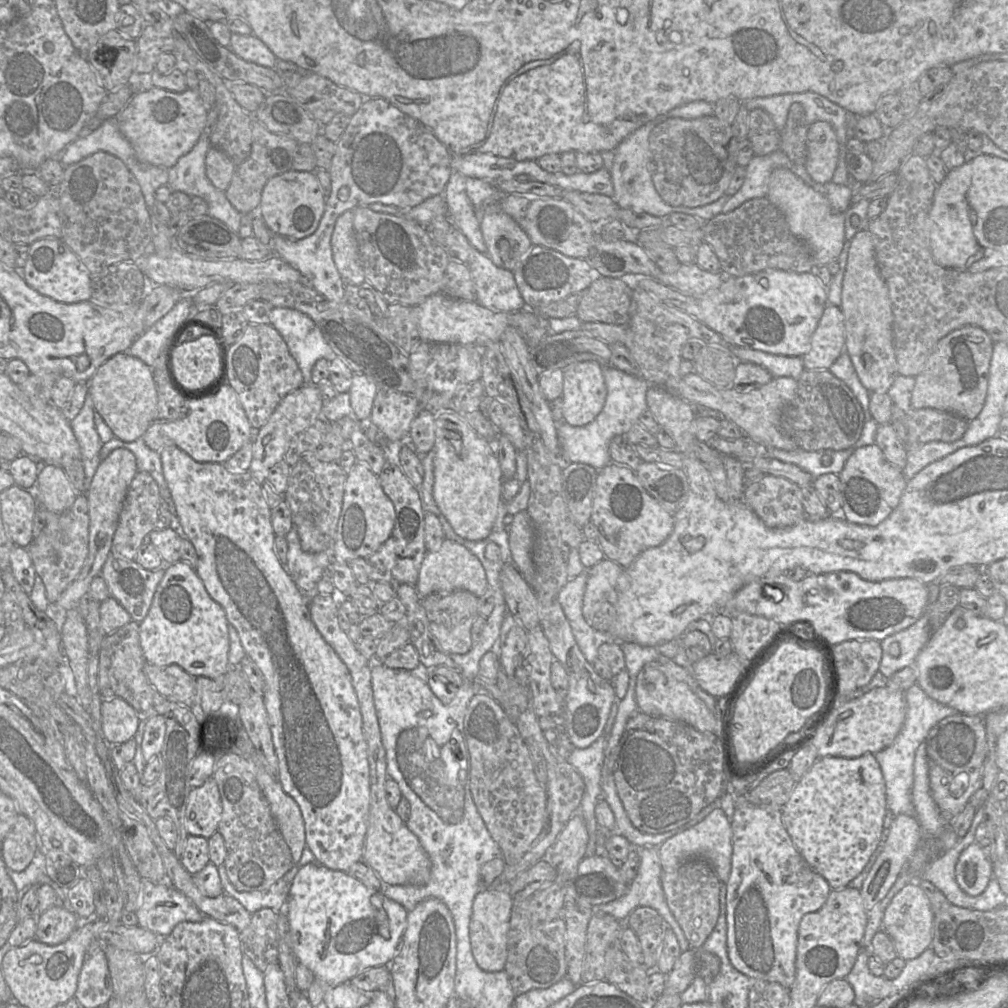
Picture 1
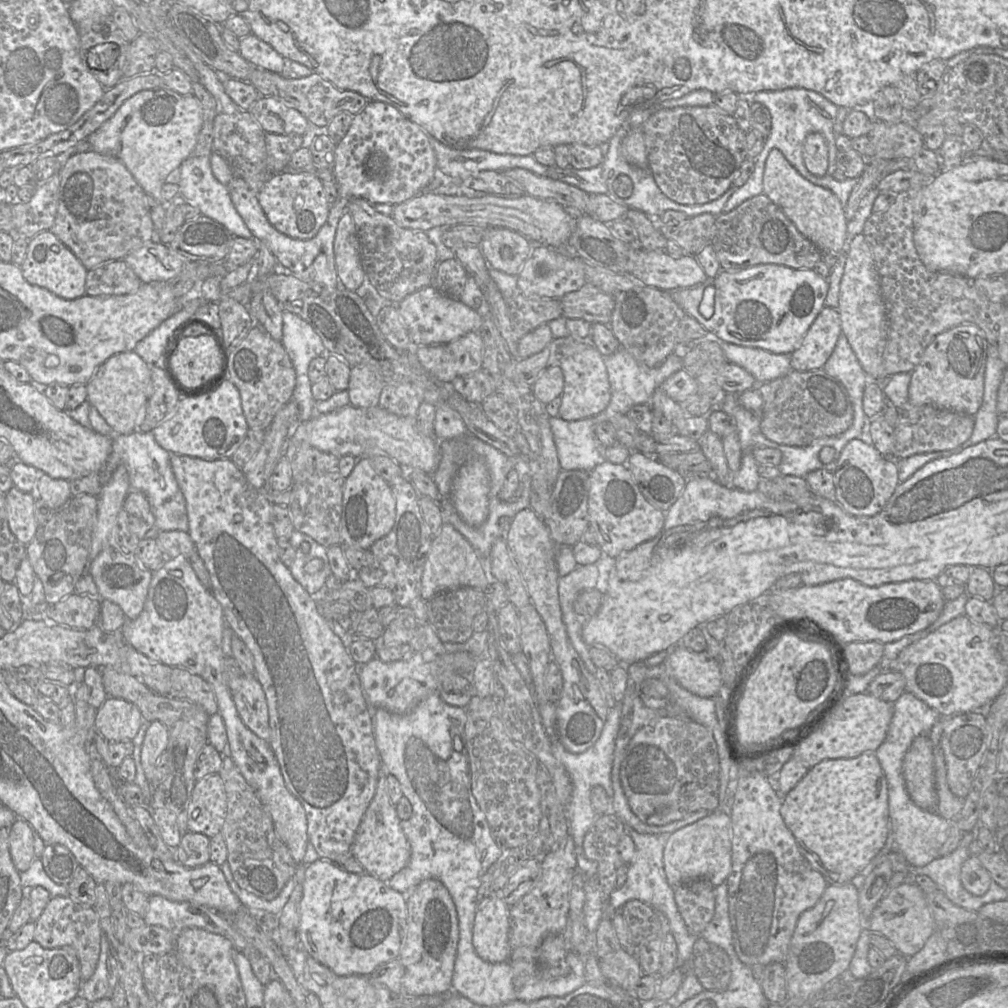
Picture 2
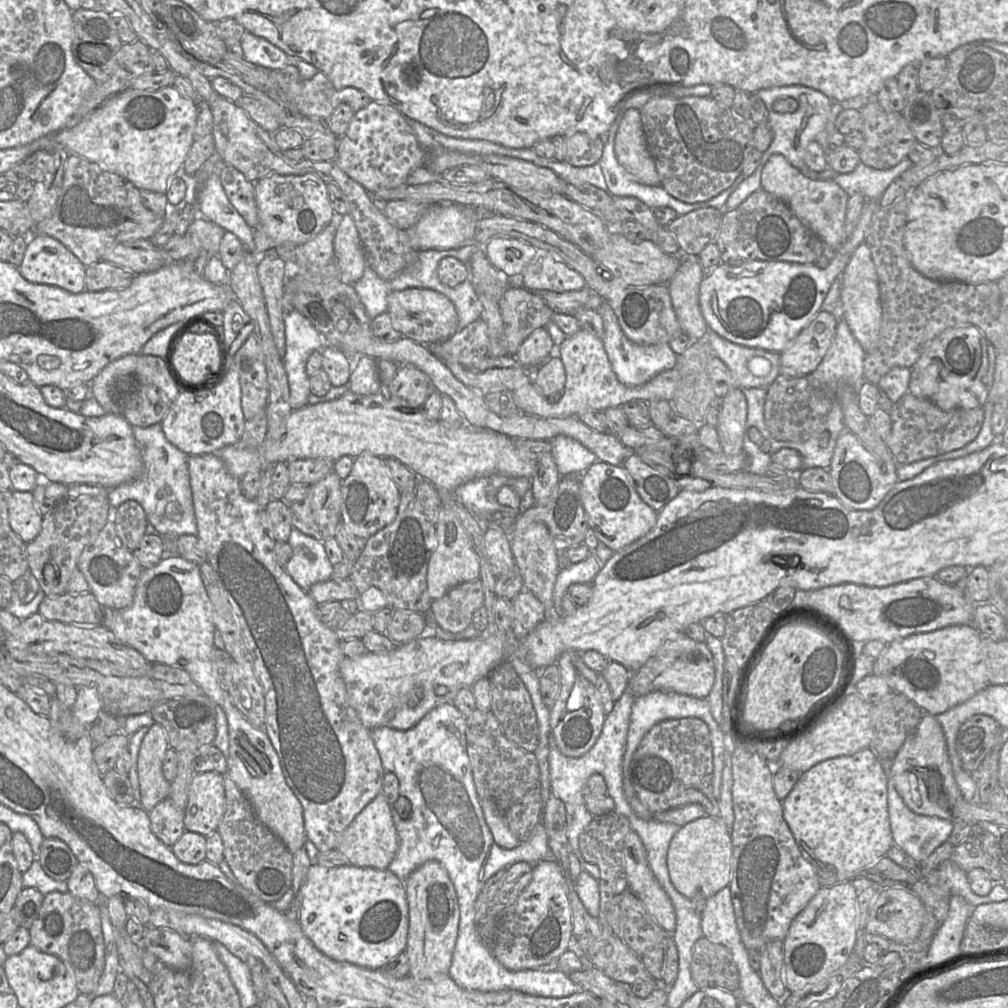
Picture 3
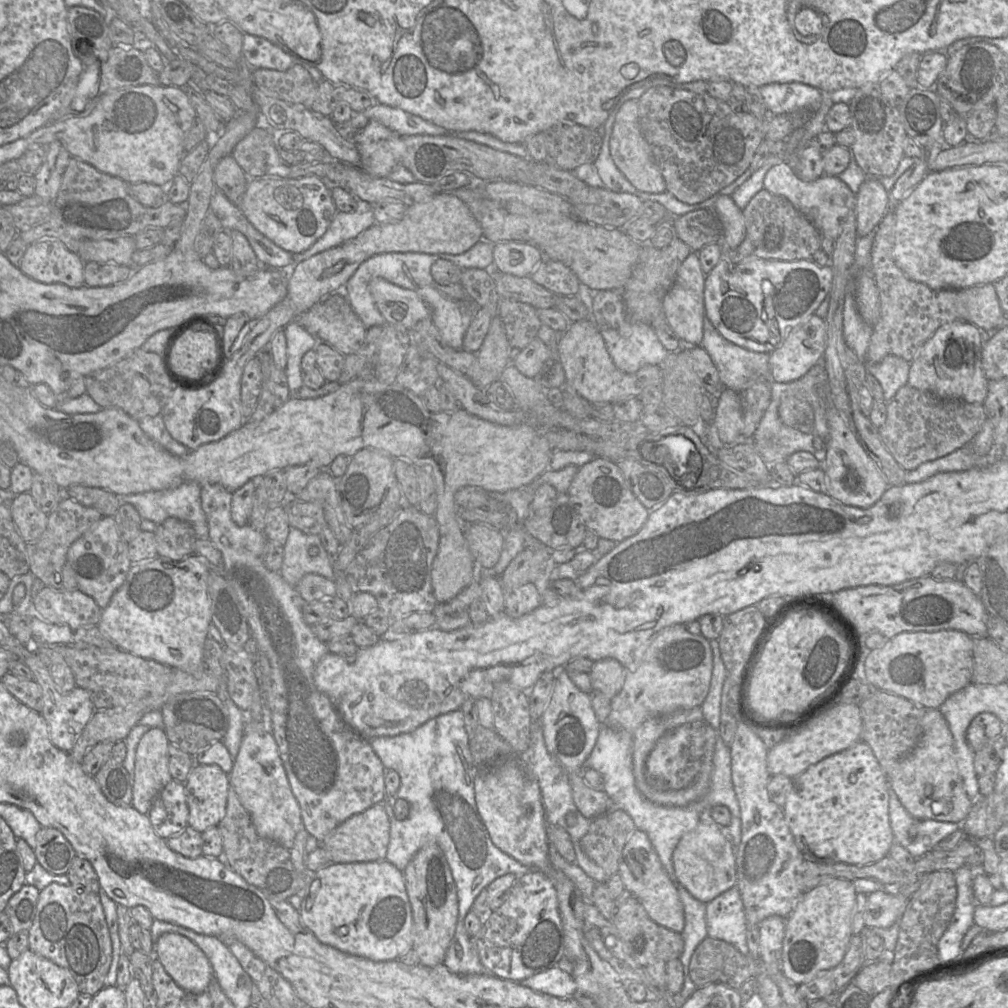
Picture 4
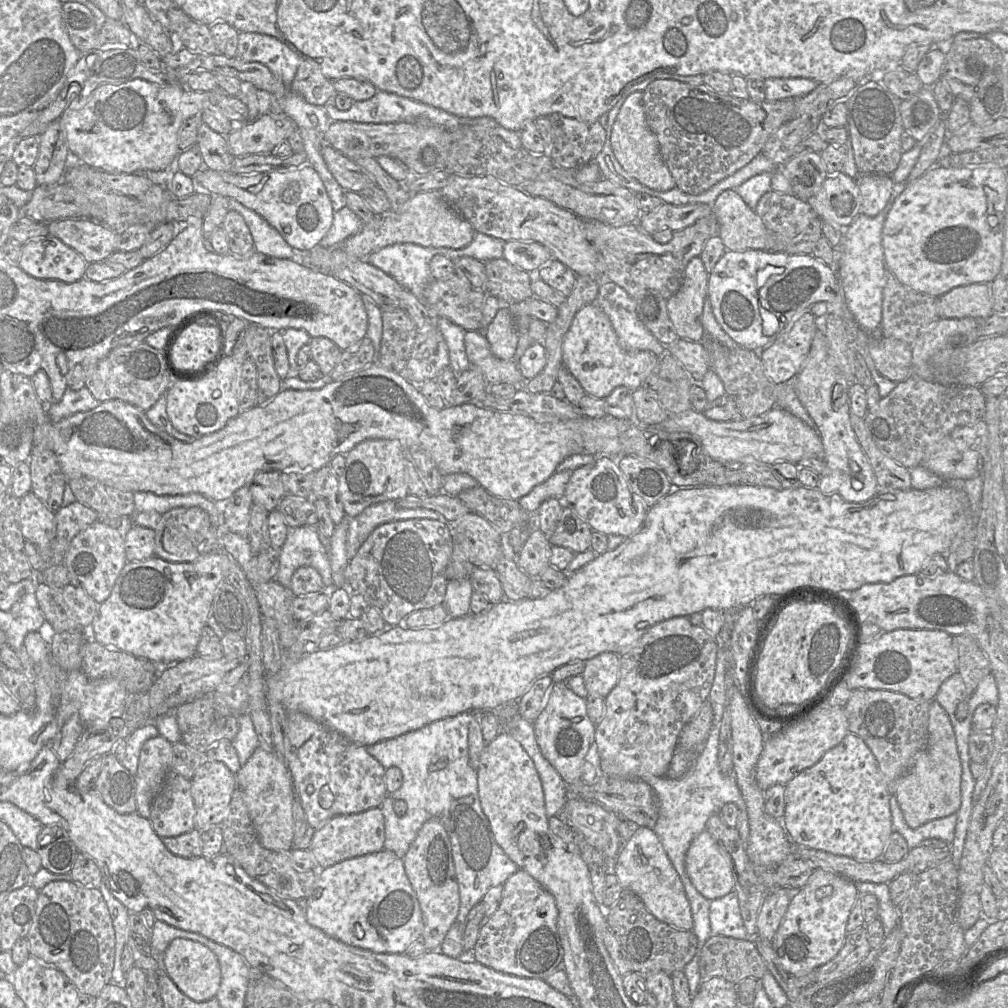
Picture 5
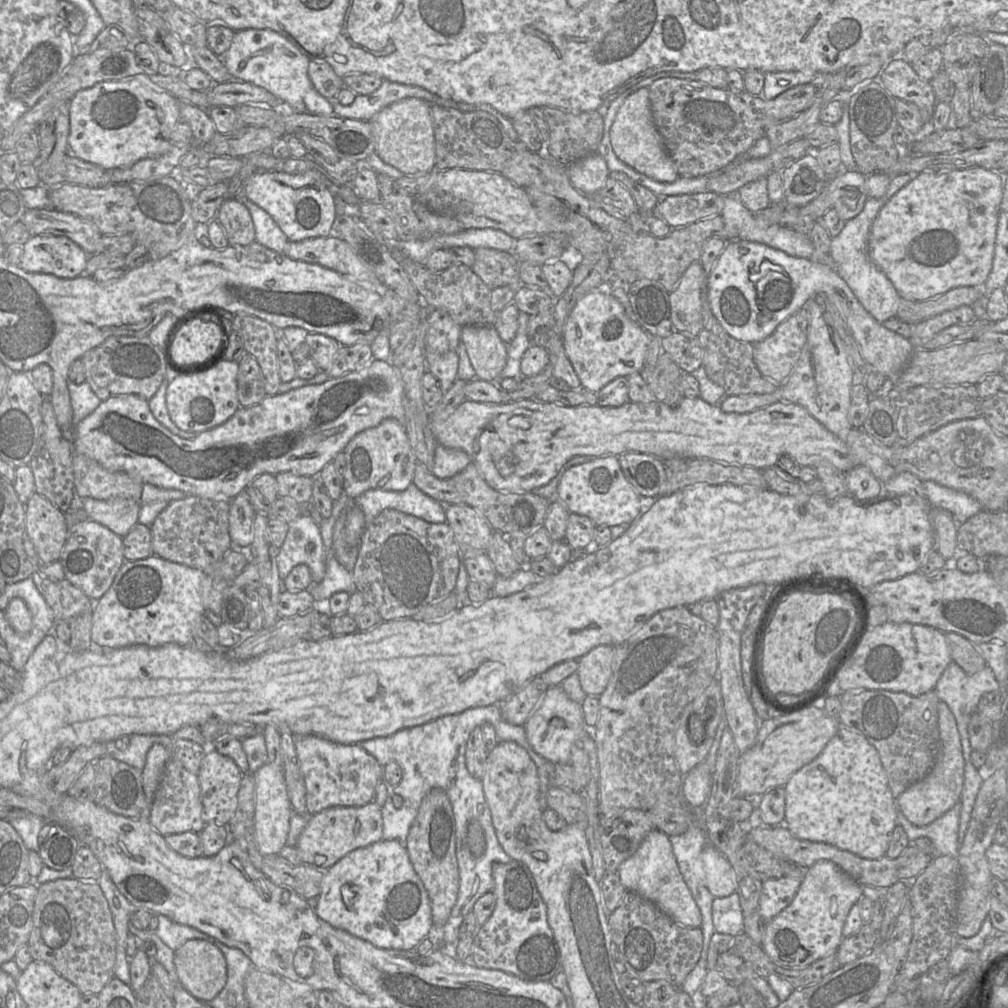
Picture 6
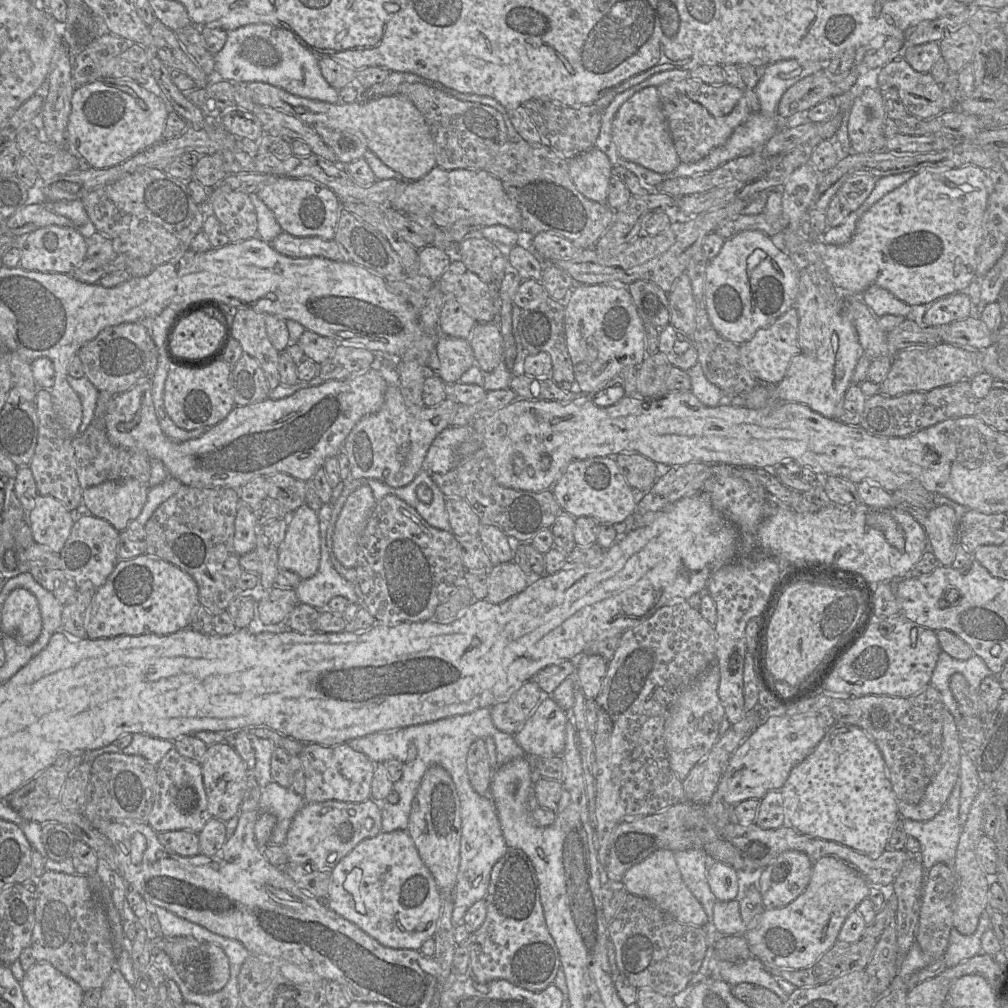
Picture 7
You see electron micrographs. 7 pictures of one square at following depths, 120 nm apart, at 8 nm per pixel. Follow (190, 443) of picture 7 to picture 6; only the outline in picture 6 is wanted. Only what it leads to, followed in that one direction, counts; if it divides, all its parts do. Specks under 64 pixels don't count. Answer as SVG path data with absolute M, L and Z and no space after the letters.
M372 359L368 365L356 371L348 372L338 378L329 378L319 385L307 385L292 389L286 393L266 396L259 403L250 407L239 407L236 412L224 423L213 428L204 430L193 439L181 438L159 423L149 409L148 400L135 394L121 394L111 396L97 406L97 408L83 418L76 427L76 435L72 442L74 451L86 455L95 460L103 468L109 471L125 472L135 479L139 479L143 484L150 483L166 489L177 489L187 495L214 499L231 500L237 494L245 491L247 485L257 476L264 473L277 475L282 472L293 473L300 476L318 477L322 468L329 462L333 462L337 453L342 452L348 442L359 432L379 425L387 418L395 418L405 425L405 410L403 406L404 387L399 372L390 361Z

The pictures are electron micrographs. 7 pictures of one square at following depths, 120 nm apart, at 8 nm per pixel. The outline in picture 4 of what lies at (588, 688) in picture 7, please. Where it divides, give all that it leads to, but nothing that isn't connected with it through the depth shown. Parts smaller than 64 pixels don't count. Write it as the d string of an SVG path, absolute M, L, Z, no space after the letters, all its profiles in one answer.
M605 658L595 661L589 674L592 689L599 690L612 699L624 685L626 668L614 658Z

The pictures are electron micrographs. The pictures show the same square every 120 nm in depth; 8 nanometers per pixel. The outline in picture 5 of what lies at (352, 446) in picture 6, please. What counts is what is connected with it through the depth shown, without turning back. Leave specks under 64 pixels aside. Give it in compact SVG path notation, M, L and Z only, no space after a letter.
M367 439L353 447L346 454L344 472L339 477L345 514L353 518L372 504L405 498L408 494L406 459L406 452L398 440Z

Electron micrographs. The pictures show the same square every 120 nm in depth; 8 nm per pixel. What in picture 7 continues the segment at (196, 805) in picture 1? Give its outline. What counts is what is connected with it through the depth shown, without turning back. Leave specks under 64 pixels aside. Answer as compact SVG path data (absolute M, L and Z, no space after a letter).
M227 743L209 745L201 763L208 811L213 818L229 821L240 813L246 790L247 767L240 755Z

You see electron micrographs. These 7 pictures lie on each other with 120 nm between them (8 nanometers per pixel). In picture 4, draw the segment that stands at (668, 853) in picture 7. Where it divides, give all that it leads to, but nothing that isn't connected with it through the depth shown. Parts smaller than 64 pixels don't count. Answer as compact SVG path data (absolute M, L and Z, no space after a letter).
M636 829L628 838L620 858L618 873L624 888L641 903L651 920L658 925L681 933L684 928L684 908L678 890L649 840L648 835Z

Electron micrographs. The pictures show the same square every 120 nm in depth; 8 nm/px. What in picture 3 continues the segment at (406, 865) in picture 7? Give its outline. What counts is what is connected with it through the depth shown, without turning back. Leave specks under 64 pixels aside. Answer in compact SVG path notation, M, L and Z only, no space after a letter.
M312 863L303 888L298 922L303 933L326 956L370 969L382 969L404 952L407 945L409 909L404 881L389 869Z

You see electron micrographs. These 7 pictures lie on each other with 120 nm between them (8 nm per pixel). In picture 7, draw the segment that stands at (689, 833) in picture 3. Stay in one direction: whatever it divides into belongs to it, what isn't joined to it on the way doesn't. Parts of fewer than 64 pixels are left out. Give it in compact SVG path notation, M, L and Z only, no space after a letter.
M715 861L708 870L708 882L716 900L739 900L739 877L731 866Z

